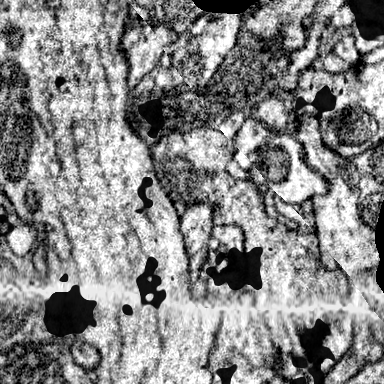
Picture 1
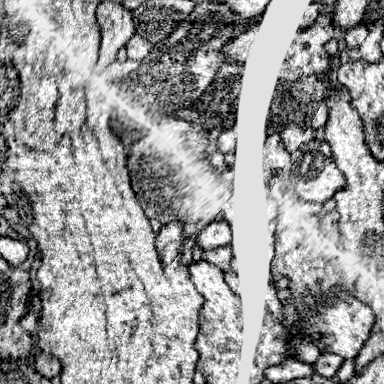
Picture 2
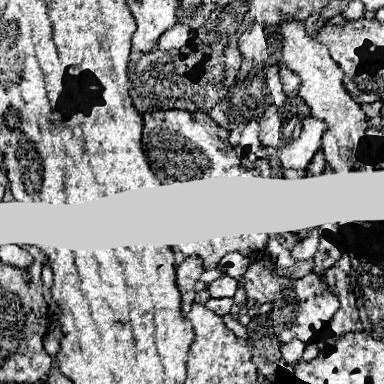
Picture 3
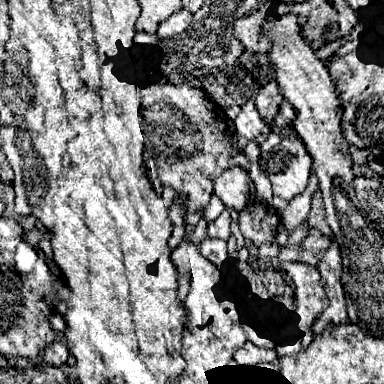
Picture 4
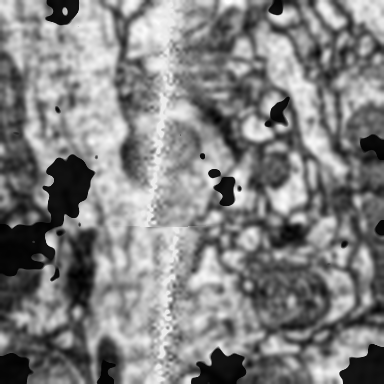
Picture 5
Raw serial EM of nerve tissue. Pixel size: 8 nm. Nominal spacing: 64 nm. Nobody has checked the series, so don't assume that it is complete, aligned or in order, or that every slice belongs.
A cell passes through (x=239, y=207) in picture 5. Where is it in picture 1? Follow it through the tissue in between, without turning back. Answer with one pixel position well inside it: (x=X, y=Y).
(x=231, y=235)

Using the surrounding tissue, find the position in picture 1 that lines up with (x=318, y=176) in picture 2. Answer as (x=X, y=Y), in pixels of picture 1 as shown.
(x=284, y=175)

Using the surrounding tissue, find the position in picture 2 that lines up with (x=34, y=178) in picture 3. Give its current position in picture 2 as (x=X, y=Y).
(x=28, y=208)

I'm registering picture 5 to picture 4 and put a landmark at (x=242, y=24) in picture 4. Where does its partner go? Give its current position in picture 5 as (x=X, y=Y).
(x=245, y=42)

